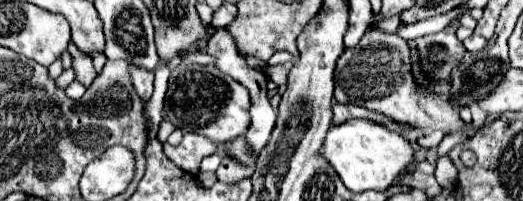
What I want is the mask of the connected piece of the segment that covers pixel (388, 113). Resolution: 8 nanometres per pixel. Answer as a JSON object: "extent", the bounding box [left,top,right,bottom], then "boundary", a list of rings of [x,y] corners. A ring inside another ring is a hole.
{"extent":[335,29,479,137],"boundary":[[[369,29],[355,49],[347,49],[343,53],[343,57],[337,61],[337,67],[335,67],[335,99],[339,103],[353,103],[353,105],[383,113],[385,117],[389,117],[389,119],[393,119],[397,123],[409,123],[413,127],[421,128],[424,134],[429,134],[437,129],[443,133],[461,131],[467,137],[473,137],[479,131],[479,127],[475,127],[473,123],[463,123],[459,113],[455,109],[451,109],[449,101],[443,101],[433,93],[423,93],[415,85],[415,79],[411,75],[409,45],[407,45],[407,41],[403,41],[395,33],[389,35],[389,33],[381,33],[377,29]]]}

